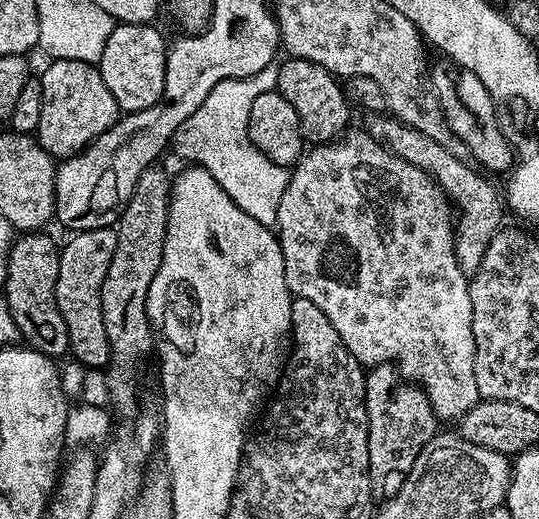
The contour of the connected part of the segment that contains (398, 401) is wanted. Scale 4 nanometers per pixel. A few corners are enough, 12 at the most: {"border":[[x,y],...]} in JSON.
{"border":[[389,363],[366,376],[370,489],[404,485],[440,431],[422,388]]}

